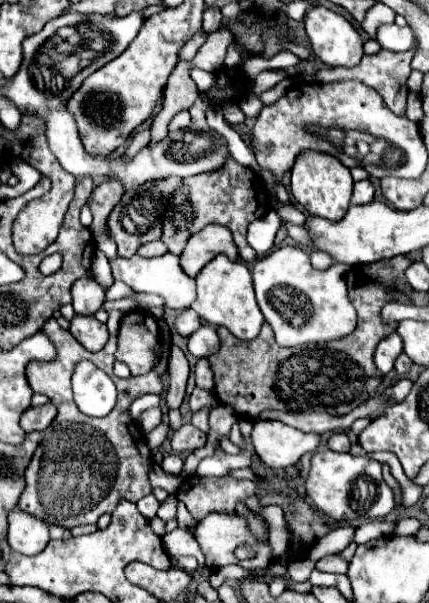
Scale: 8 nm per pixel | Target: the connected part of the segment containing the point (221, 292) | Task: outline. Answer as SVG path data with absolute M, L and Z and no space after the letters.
M220 254L198 272L196 284L198 284L198 296L192 302L192 310L204 322L212 326L226 326L240 340L252 340L258 336L264 320L254 298L252 274L242 262L232 262L224 254Z

